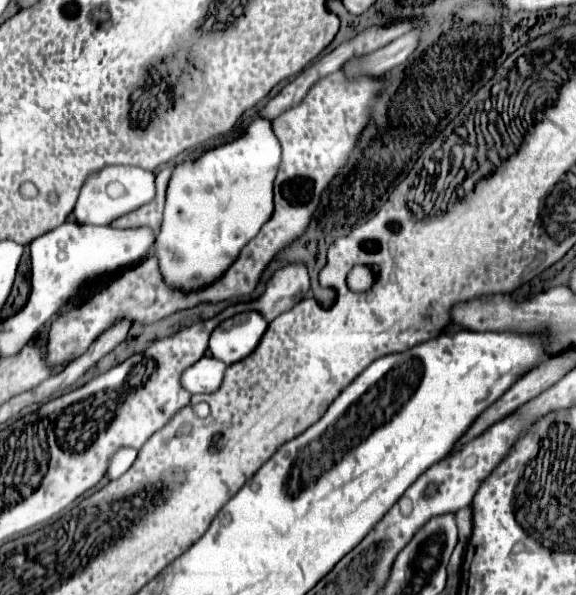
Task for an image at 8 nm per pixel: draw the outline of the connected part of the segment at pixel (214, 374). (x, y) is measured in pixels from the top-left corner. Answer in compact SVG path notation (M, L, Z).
M204 356L182 374L182 386L192 394L210 394L218 390L226 372L226 364L212 356Z

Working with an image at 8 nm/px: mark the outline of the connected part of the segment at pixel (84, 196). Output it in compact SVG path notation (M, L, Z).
M108 166L86 180L80 198L74 206L74 214L82 224L112 224L122 214L128 214L138 206L154 200L154 194L156 184L152 172L132 166Z

